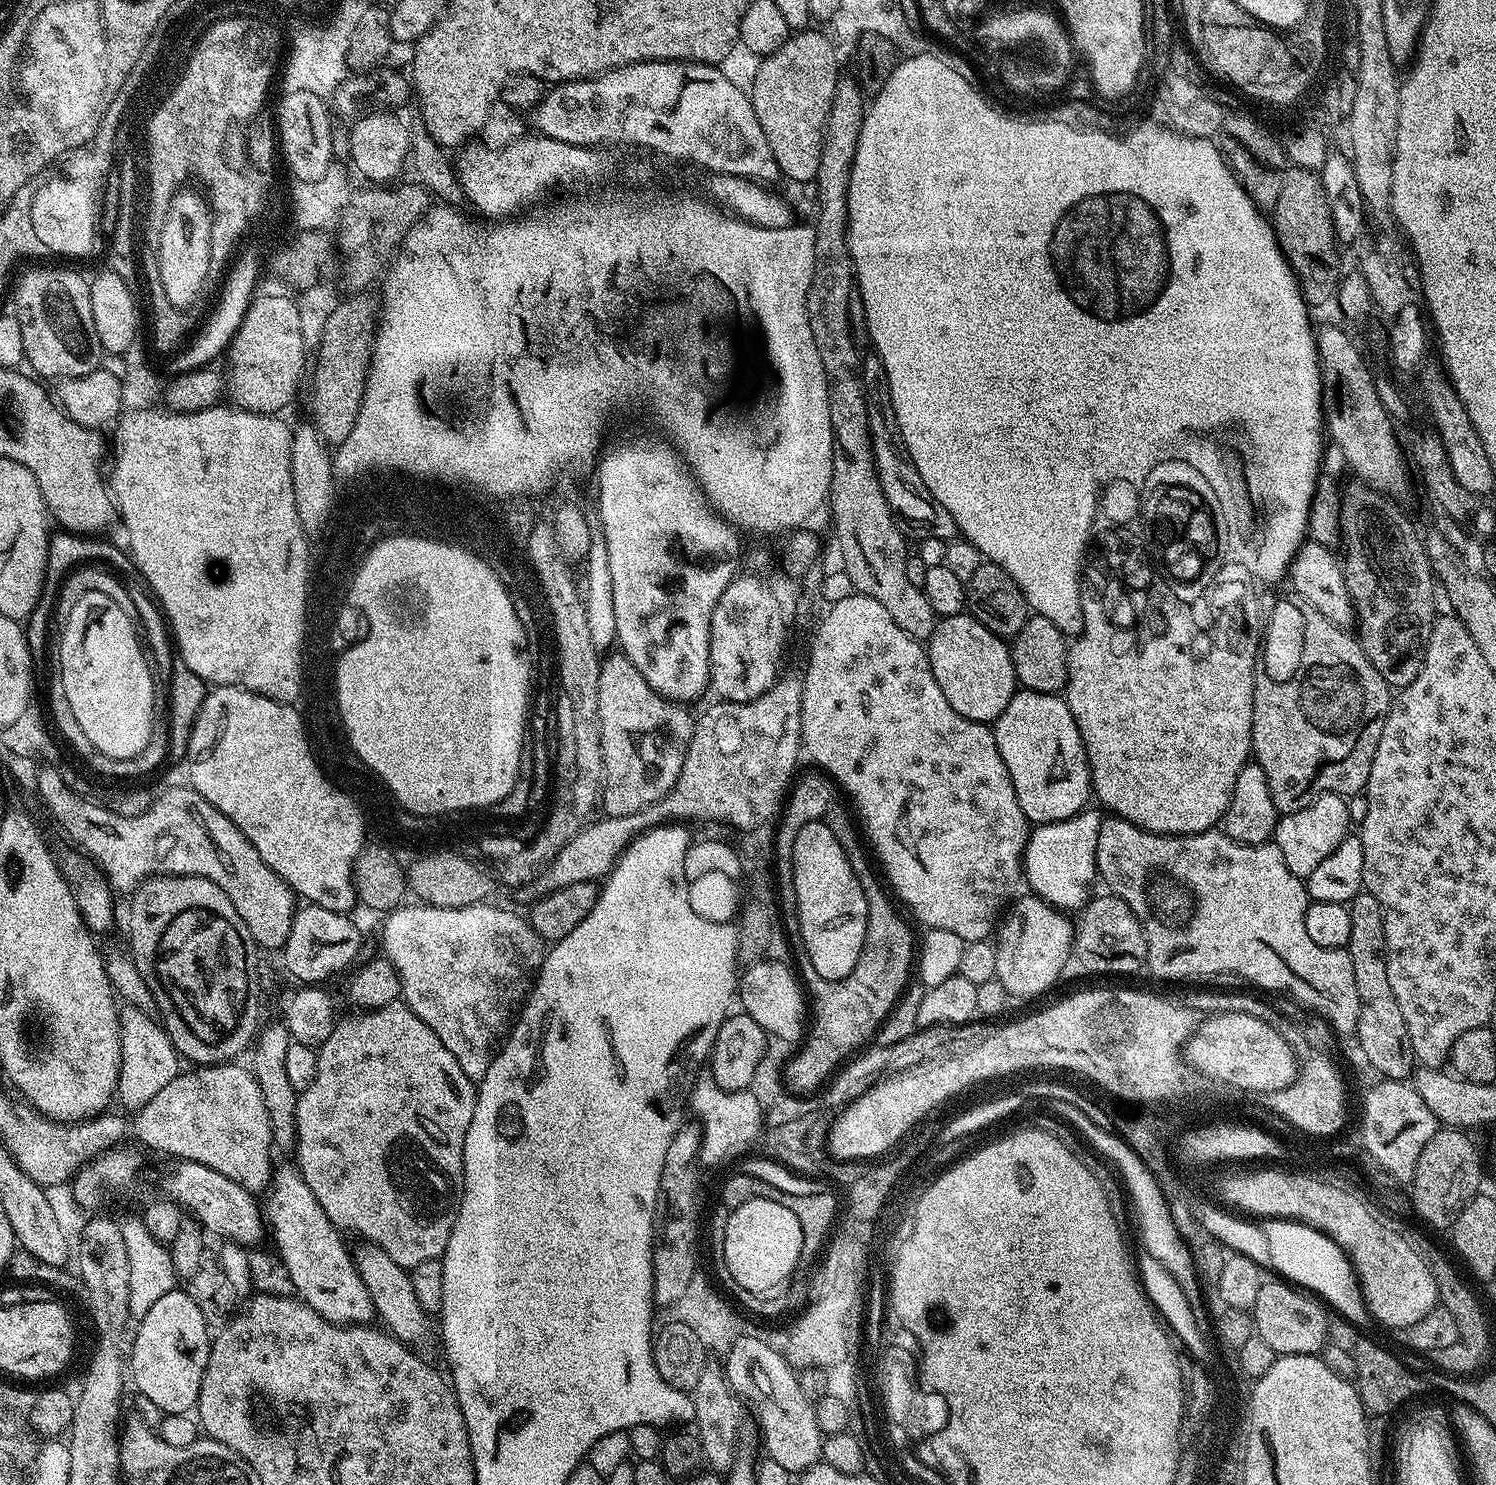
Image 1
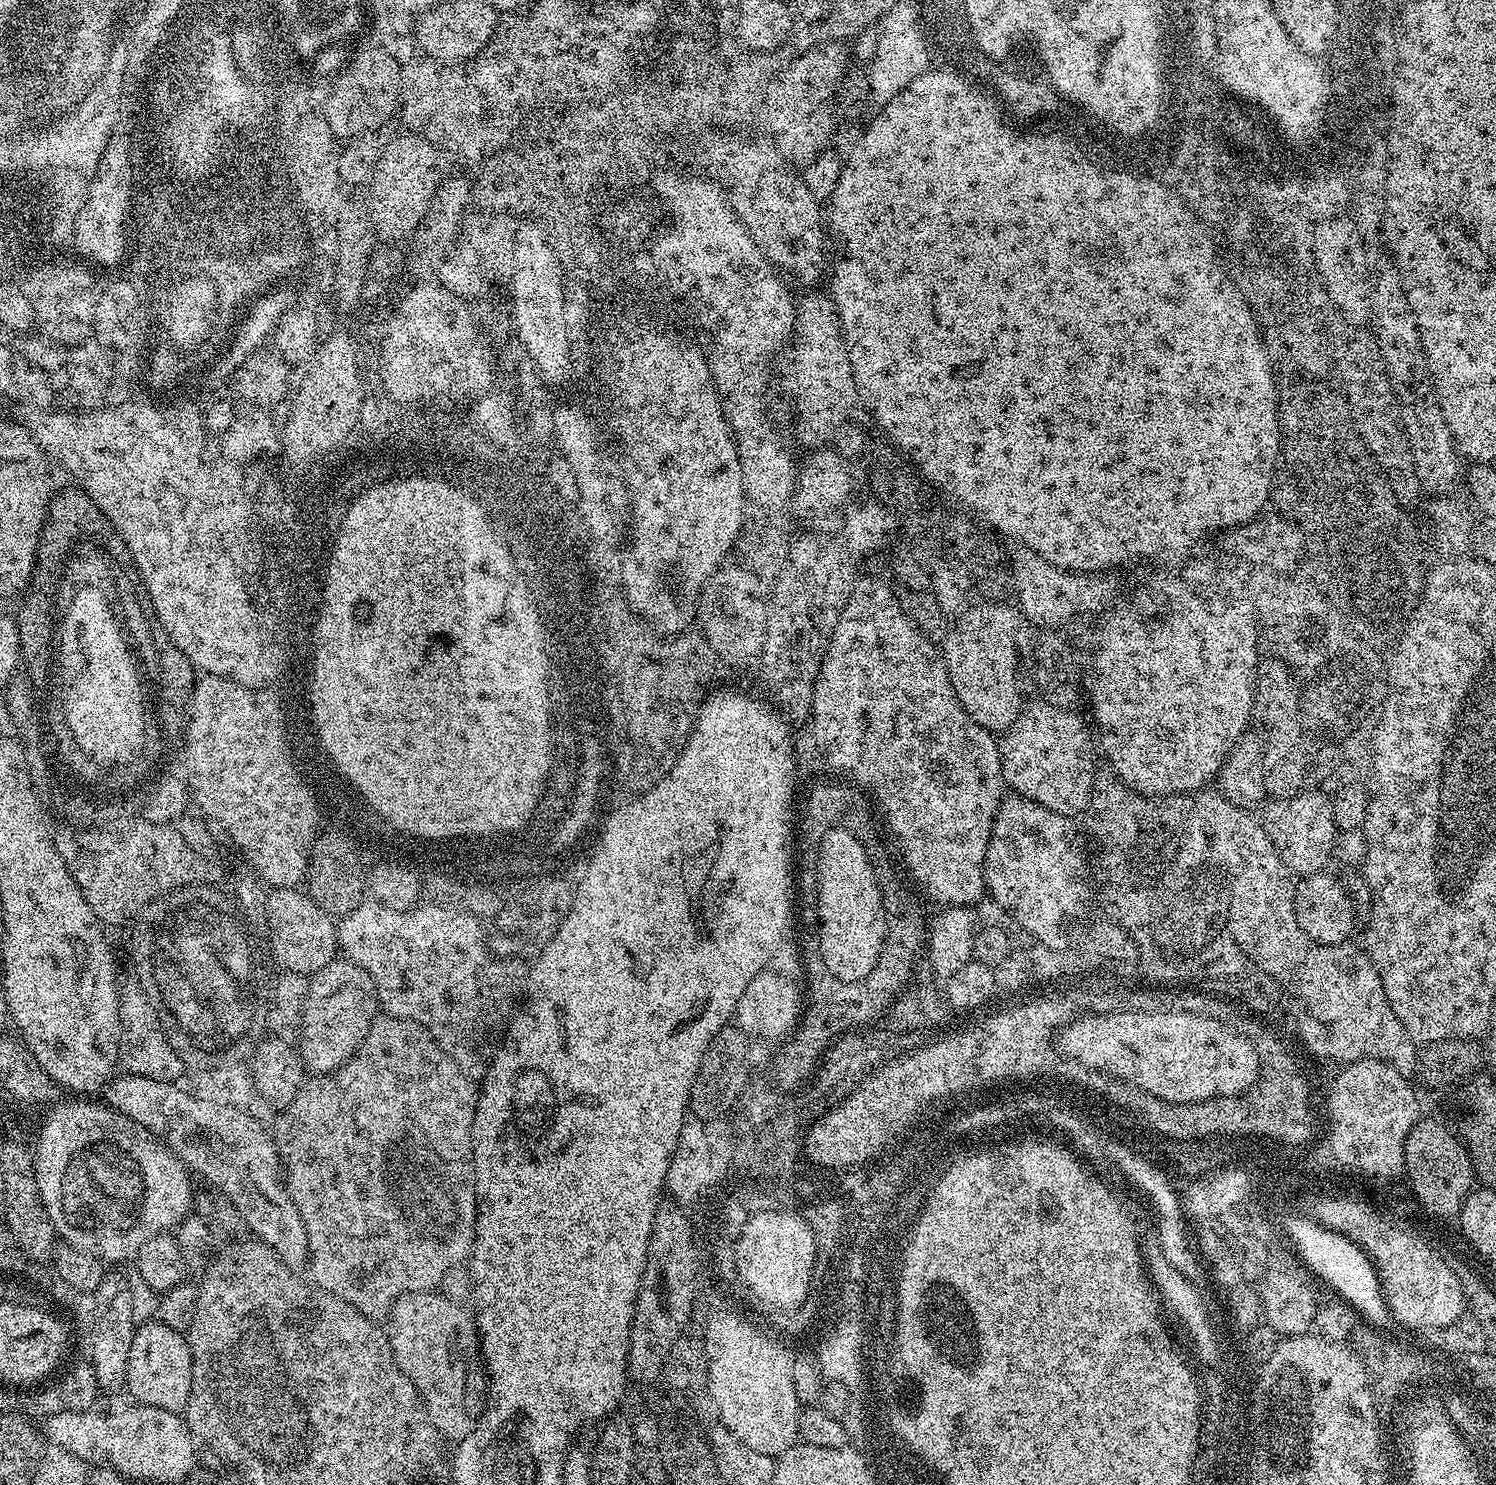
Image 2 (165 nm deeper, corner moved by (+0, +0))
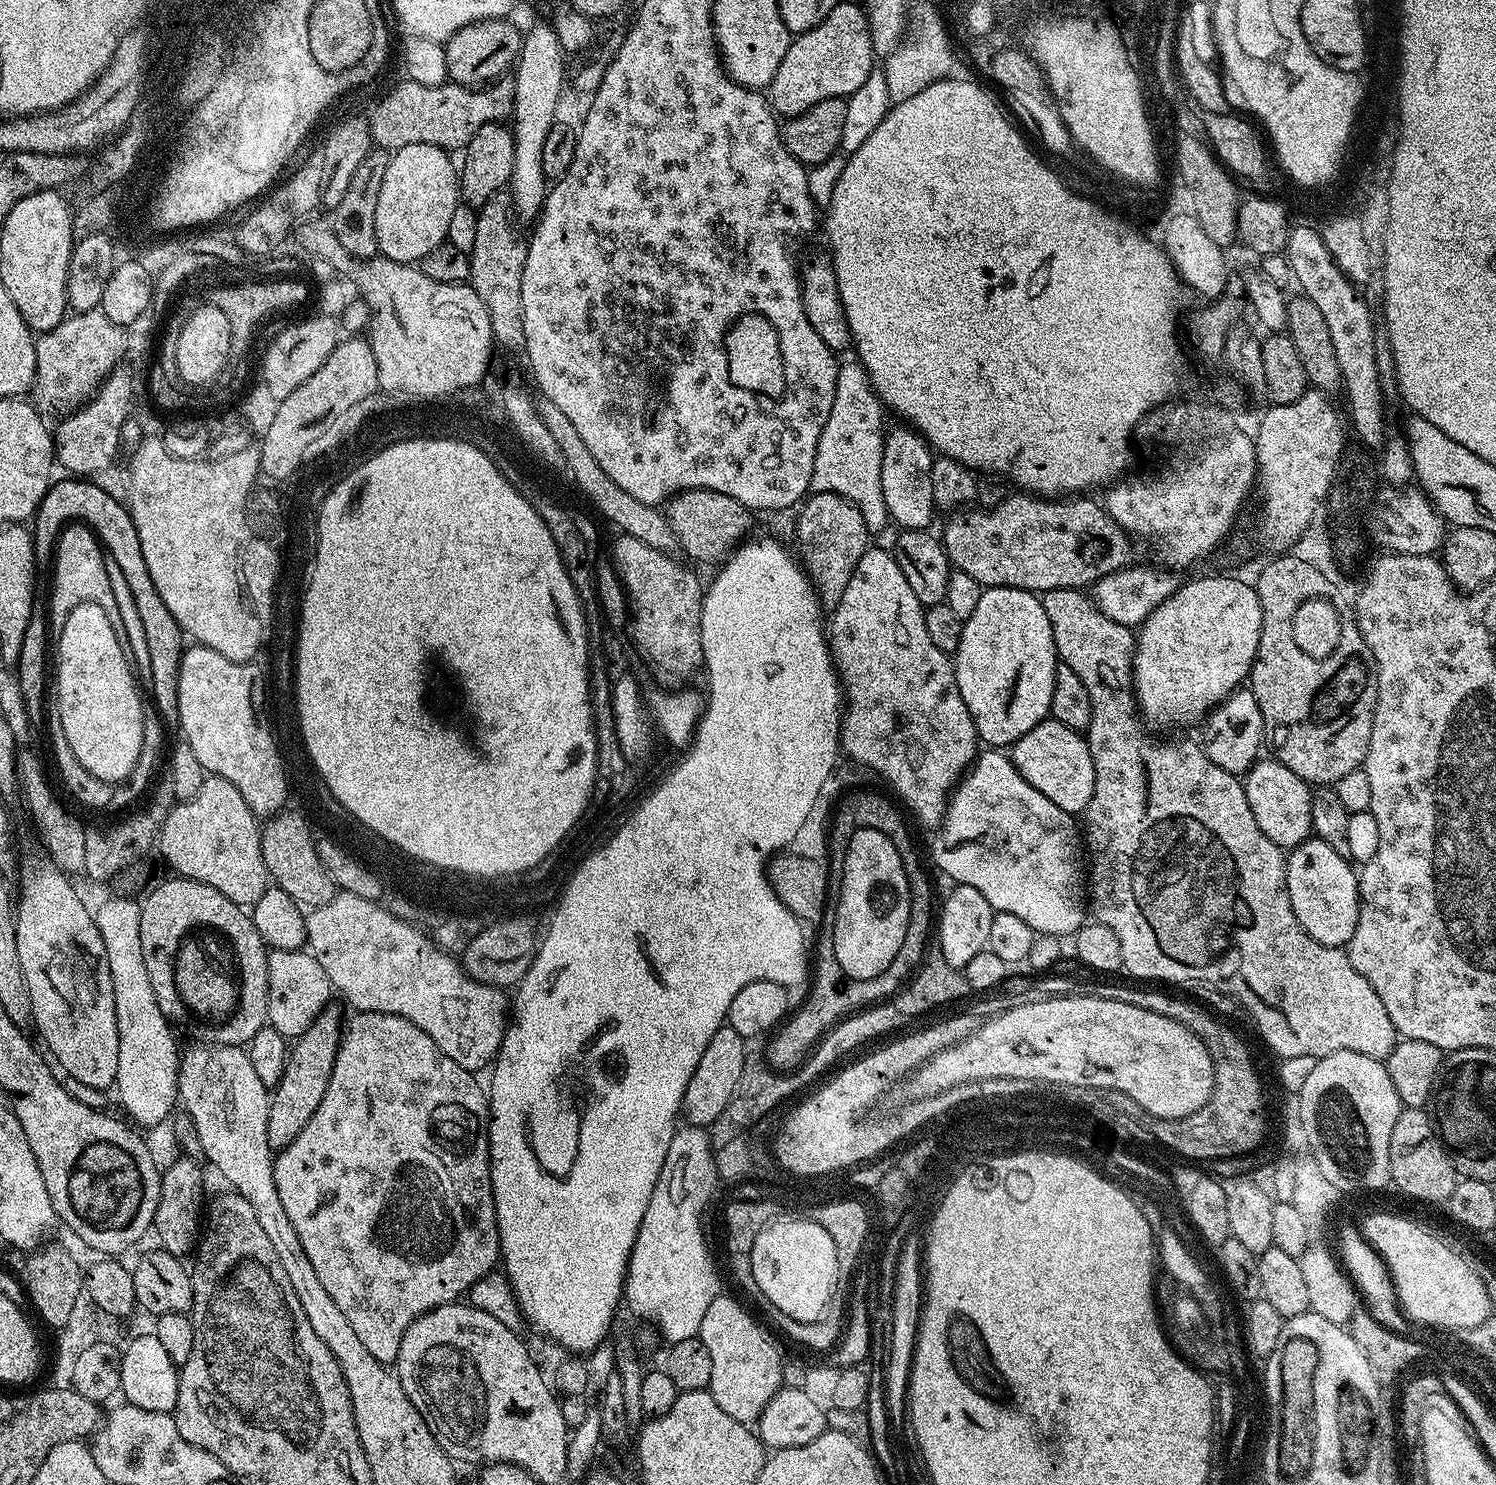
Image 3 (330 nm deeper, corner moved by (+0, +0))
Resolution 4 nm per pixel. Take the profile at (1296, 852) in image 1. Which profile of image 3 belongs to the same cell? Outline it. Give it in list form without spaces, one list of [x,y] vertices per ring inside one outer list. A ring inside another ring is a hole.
[[[1261,758],[1243,777],[1242,783],[1246,802],[1250,802],[1250,810],[1254,814],[1254,822],[1258,822],[1258,830],[1262,830],[1262,834],[1266,834],[1266,838],[1270,838],[1270,842],[1274,842],[1281,850],[1291,850],[1313,835],[1311,822],[1313,789],[1305,780],[1298,778],[1298,774],[1294,774],[1294,770],[1286,770],[1286,766],[1282,766],[1282,762],[1278,762],[1274,758]]]

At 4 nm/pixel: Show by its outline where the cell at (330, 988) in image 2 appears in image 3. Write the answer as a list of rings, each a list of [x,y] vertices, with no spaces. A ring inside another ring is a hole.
[[[329,1006],[322,1014],[318,1014],[315,1022],[302,1035],[295,1037],[282,1078],[268,1102],[268,1144],[274,1150],[290,1146],[290,1142],[294,1142],[294,1138],[306,1130],[306,1122],[314,1118],[314,1110],[318,1110],[318,1102],[322,1102],[326,1086],[330,1086],[330,1074],[334,1070],[341,1031],[340,1012],[335,1006]]]

